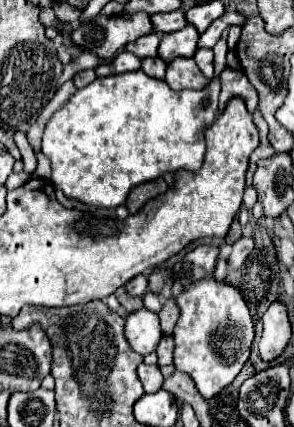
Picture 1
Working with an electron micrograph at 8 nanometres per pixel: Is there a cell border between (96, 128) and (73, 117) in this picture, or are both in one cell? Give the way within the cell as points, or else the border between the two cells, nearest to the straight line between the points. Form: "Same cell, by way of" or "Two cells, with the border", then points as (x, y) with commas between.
Same cell, by way of (83, 124)

